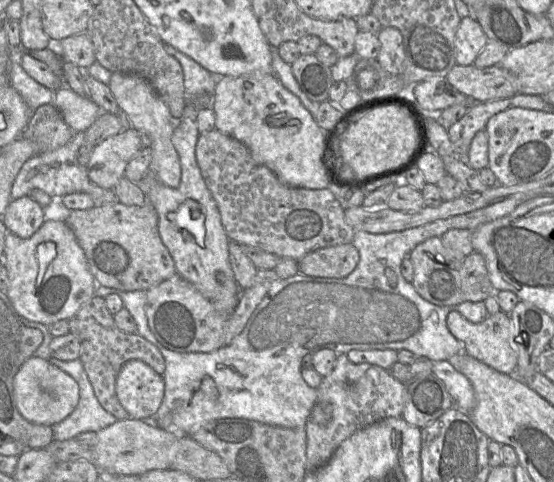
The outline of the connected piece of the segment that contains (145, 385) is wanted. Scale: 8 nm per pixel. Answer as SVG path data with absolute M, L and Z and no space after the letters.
M131 359L121 367L116 380L116 394L124 409L128 412L128 418L150 419L158 411L165 392L165 382L163 376L158 374L150 365L142 360Z

